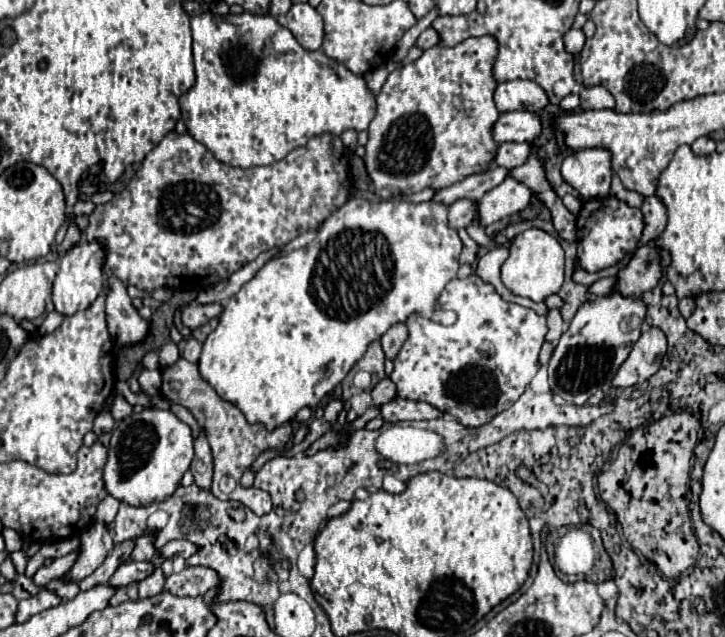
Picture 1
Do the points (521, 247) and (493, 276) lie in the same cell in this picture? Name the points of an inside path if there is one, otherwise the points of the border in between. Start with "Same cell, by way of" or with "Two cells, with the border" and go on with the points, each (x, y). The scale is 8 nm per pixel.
Two cells, with the border (503, 283), (500, 270), (510, 255), (508, 246)

